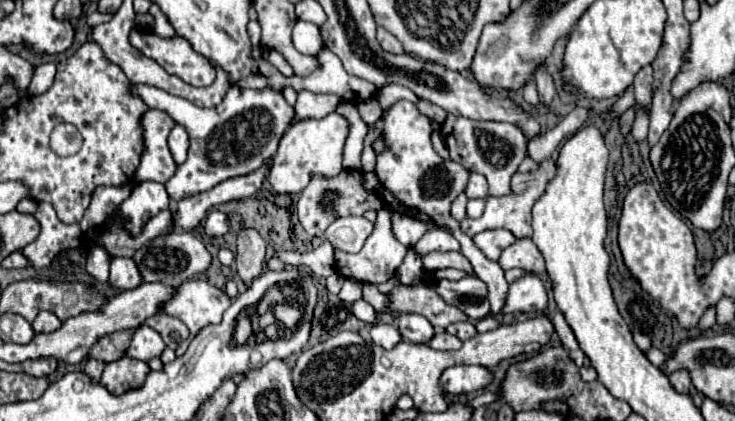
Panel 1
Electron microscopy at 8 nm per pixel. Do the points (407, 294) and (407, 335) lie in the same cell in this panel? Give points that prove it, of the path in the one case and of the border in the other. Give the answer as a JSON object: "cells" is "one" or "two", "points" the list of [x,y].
{"cells":"two","points":[[396,315],[401,312],[422,315],[422,317],[428,319],[428,321],[430,321],[430,323],[436,329]]}

